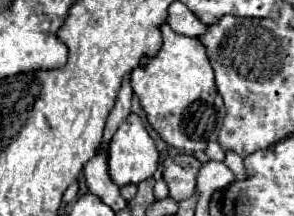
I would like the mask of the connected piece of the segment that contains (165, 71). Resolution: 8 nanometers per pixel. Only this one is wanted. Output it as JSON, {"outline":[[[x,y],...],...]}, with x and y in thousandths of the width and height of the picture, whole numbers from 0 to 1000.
{"outline":[[[548,111],[548,167],[554,213],[541,241],[446,333],[452,426],[473,444],[507,574],[568,667],[629,704],[697,694],[738,639],[765,546],[765,491],[724,370],[704,231],[684,185],[602,157],[575,111]]]}

